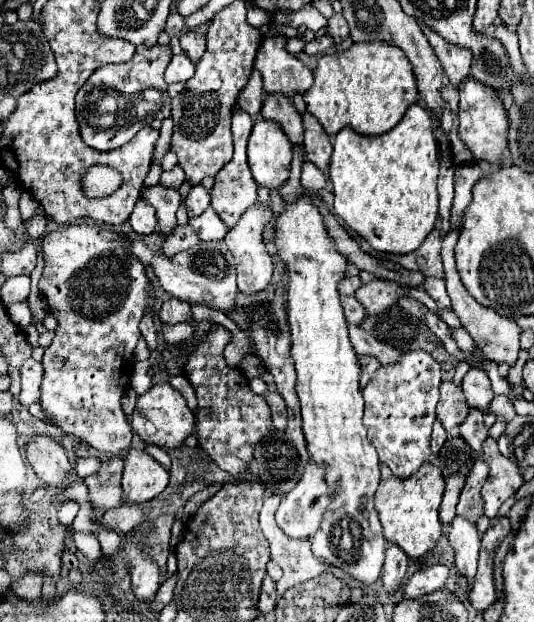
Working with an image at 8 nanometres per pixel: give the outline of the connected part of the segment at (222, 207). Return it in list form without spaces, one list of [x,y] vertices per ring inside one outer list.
[[[234,112],[232,116],[232,136],[234,136],[234,156],[232,160],[216,174],[216,184],[214,188],[210,190],[210,196],[212,196],[212,208],[216,208],[216,212],[220,214],[220,218],[232,228],[238,218],[252,206],[256,204],[256,180],[252,178],[252,172],[248,168],[248,162],[246,162],[246,144],[248,144],[248,136],[250,136],[250,130],[252,130],[252,116],[248,116],[246,112]]]

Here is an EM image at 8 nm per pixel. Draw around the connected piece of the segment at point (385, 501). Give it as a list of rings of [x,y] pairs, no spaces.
[[[380,464],[380,474],[380,488],[376,490],[374,502],[384,528],[384,538],[390,544],[400,546],[408,558],[418,560],[428,550],[432,550],[442,536],[442,522],[438,518],[438,508],[444,494],[442,472],[434,464],[424,464],[418,472],[400,480],[392,476],[392,472],[384,464]]]

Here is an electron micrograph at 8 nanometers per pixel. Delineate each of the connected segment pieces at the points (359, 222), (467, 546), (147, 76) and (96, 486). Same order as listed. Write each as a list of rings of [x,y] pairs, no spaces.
[[[412,104],[406,110],[404,118],[392,130],[380,136],[364,136],[352,128],[342,128],[334,136],[334,152],[330,158],[328,178],[334,192],[334,214],[346,226],[368,240],[374,250],[394,254],[414,252],[432,232],[438,218],[438,150],[432,120],[428,120],[428,110],[420,104]]]
[[[456,516],[450,524],[448,540],[456,552],[458,572],[468,582],[472,582],[476,576],[476,562],[478,562],[478,550],[480,550],[480,536],[476,532],[476,526],[470,524],[468,520]]]
[[[140,44],[132,60],[124,64],[110,64],[98,68],[83,87],[84,90],[88,90],[88,88],[103,86],[120,90],[124,92],[124,96],[132,96],[134,92],[148,88],[164,90],[166,84],[164,68],[170,64],[170,60],[172,60],[170,46],[154,44],[154,48],[144,48],[144,44]]]
[[[114,456],[110,460],[104,460],[96,474],[84,478],[84,484],[88,488],[88,502],[92,508],[114,510],[124,504],[120,498],[120,472],[122,458]]]

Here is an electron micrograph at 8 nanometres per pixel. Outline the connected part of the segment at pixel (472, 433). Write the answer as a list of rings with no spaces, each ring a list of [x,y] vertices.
[[[470,408],[468,418],[460,424],[460,436],[472,446],[472,450],[482,452],[482,444],[488,438],[488,428],[484,424],[484,412]]]

